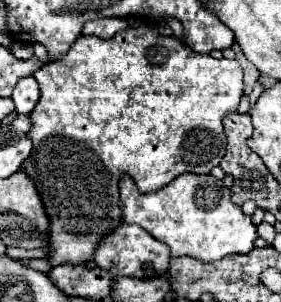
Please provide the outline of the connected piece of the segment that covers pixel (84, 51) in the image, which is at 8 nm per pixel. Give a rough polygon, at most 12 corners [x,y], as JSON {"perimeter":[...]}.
{"perimeter":[[156,24],[34,74],[22,170],[52,266],[120,226],[118,180],[210,174],[242,68]]}

